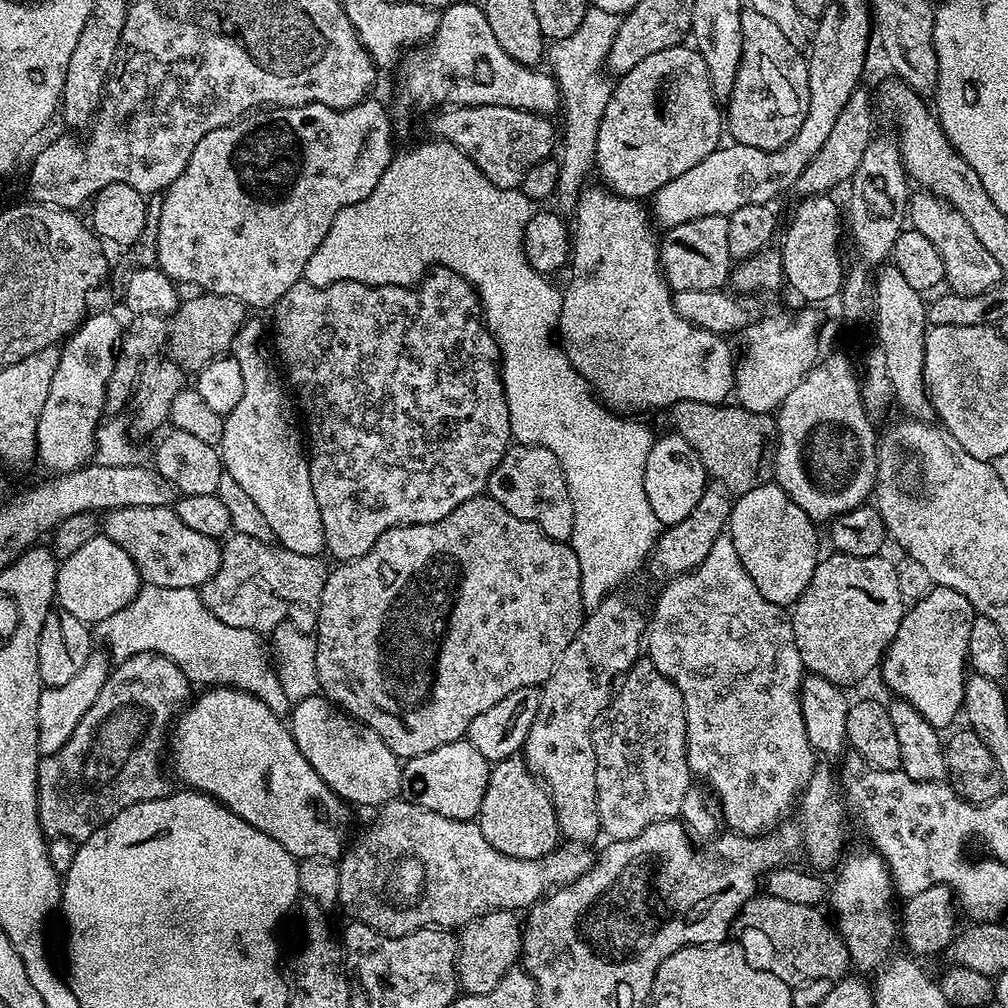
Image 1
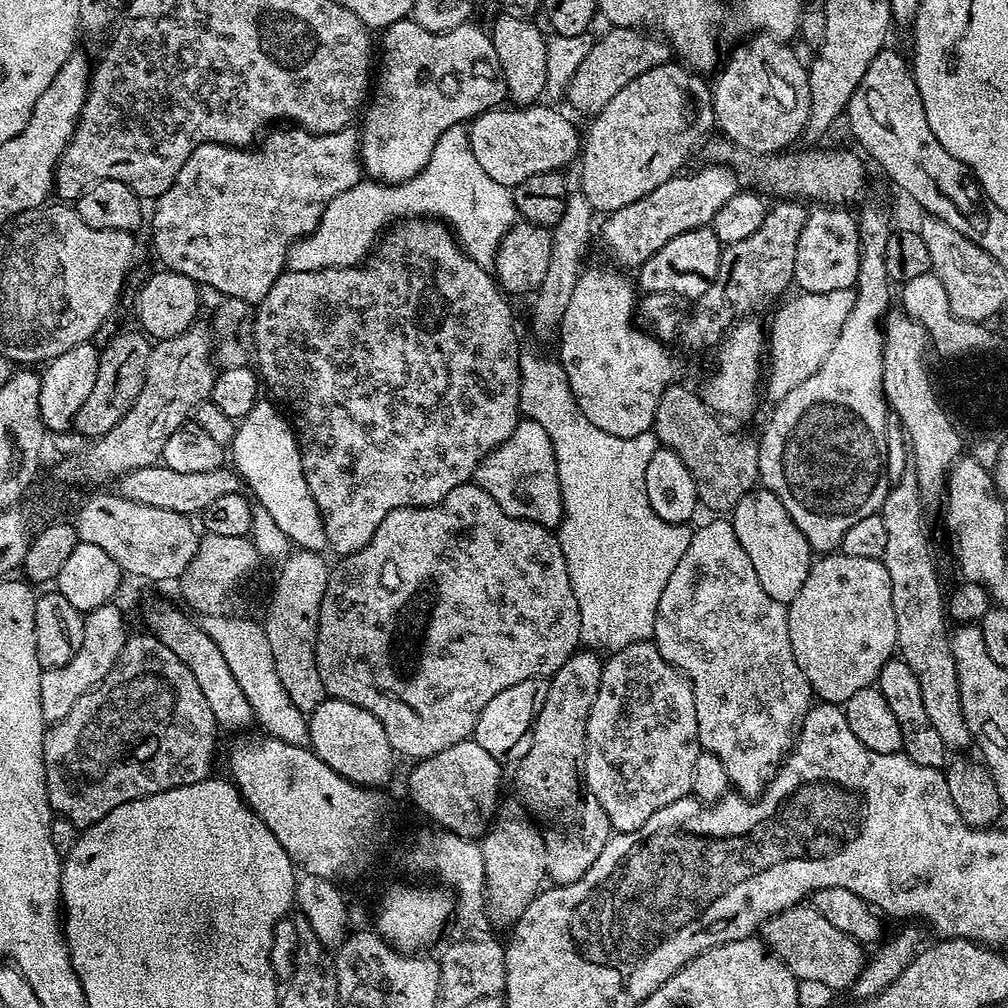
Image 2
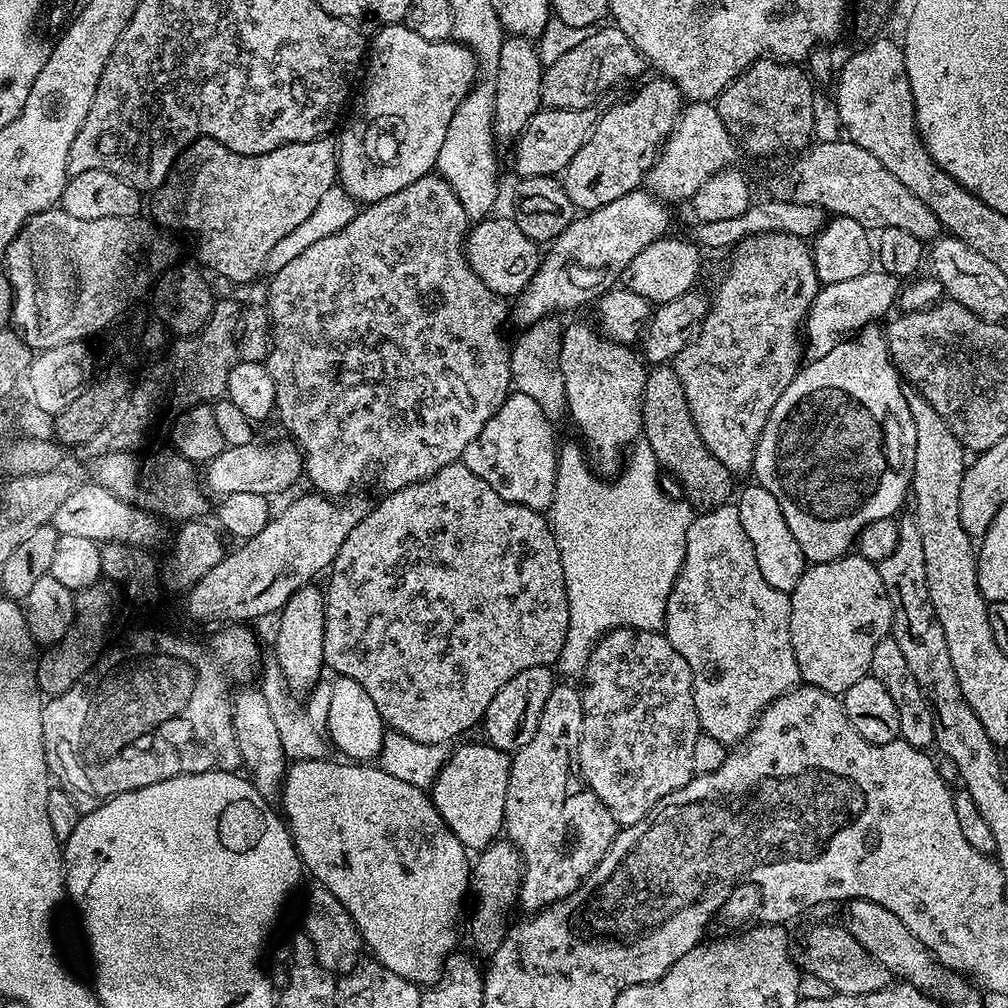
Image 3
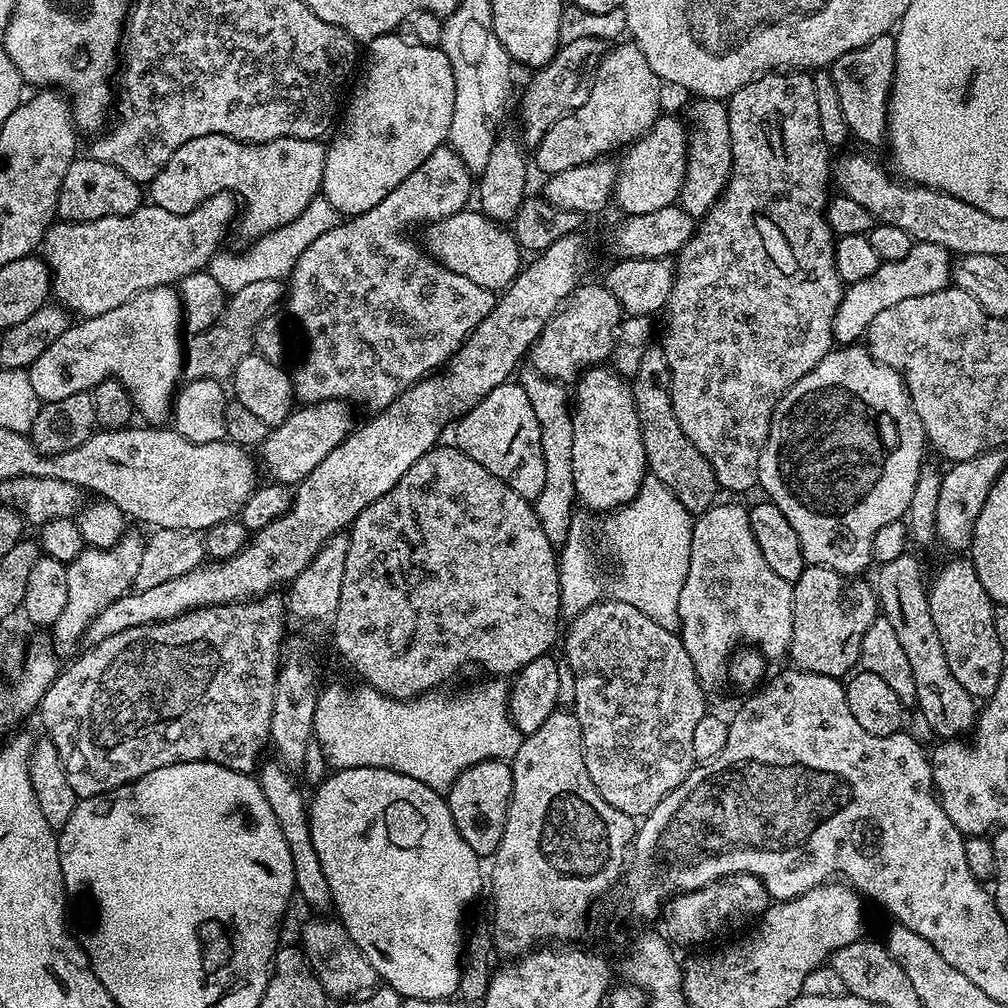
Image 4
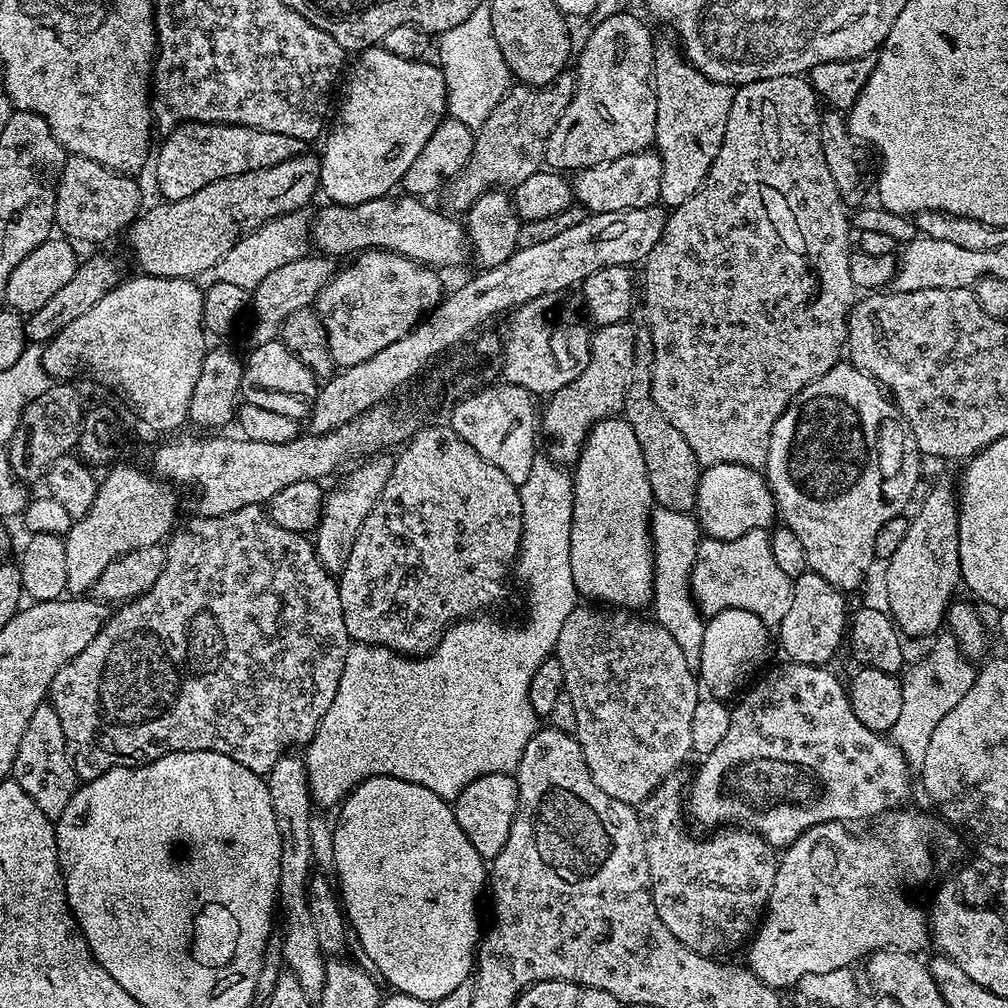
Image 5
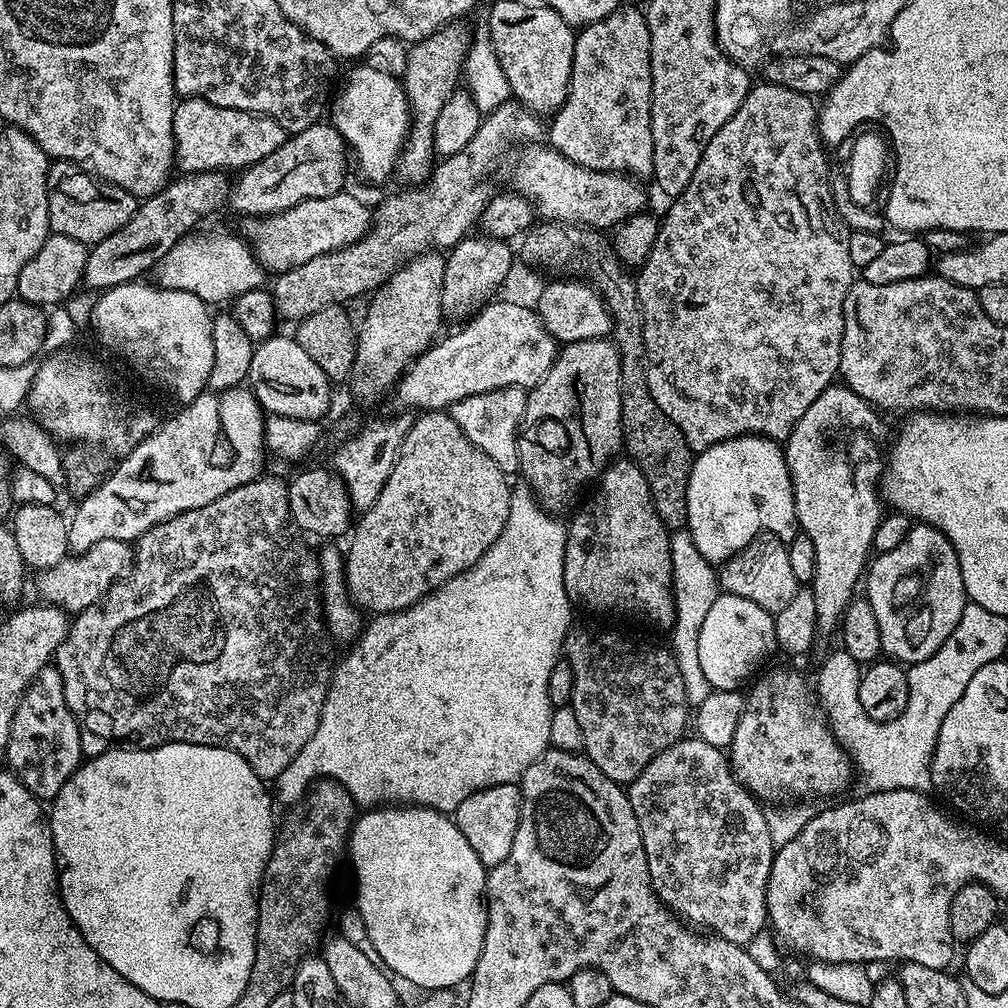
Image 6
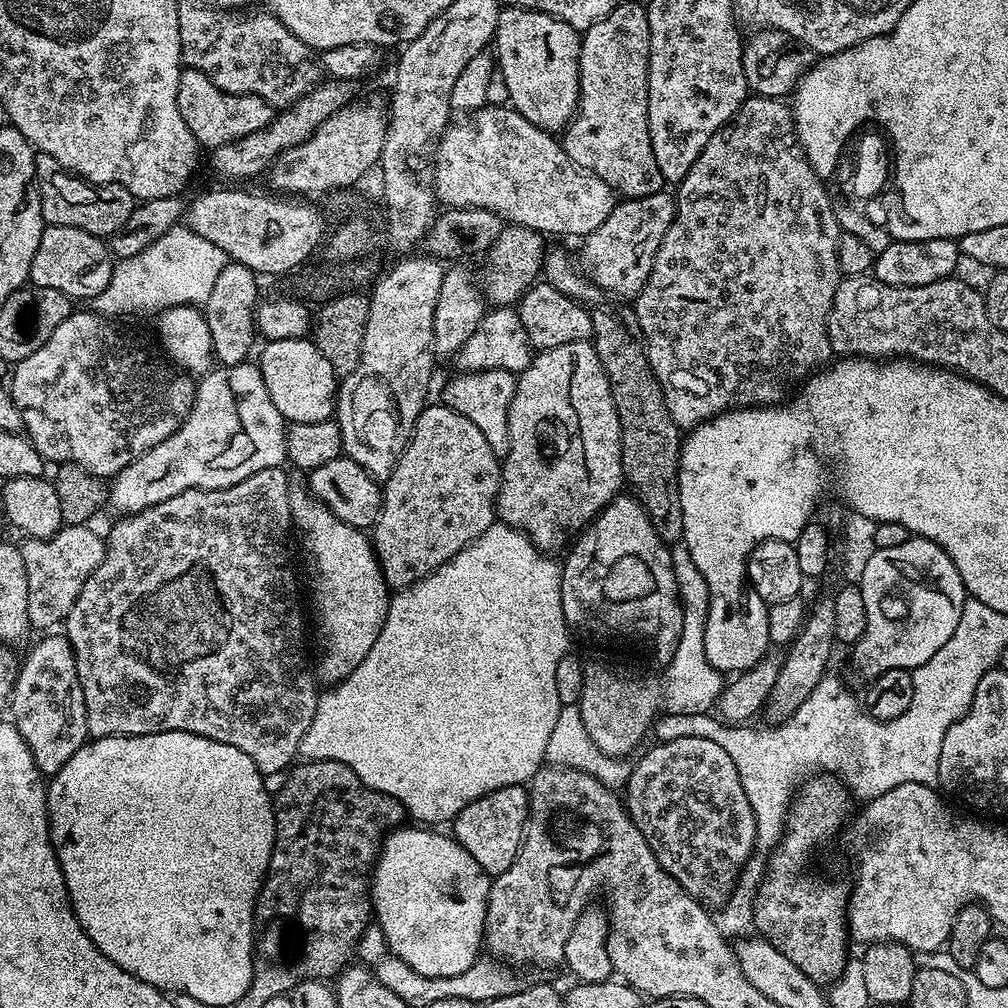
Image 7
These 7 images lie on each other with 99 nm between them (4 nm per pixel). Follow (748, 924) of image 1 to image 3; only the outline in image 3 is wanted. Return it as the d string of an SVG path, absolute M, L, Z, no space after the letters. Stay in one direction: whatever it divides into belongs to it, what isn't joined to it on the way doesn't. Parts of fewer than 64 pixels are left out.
M832 924L814 925L804 936L804 960L808 963L807 971L818 974L818 978L823 978L832 987L833 993L842 996L877 992L894 980L886 966L882 966L882 962L878 962L878 958L874 958L870 950L855 940L844 926L835 928Z

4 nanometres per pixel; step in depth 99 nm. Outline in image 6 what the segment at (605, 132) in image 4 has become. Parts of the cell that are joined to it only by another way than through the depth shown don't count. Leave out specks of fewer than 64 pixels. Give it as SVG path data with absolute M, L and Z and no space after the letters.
M621 6L606 14L593 24L585 24L576 32L576 45L574 46L574 62L572 63L572 77L568 83L568 97L566 102L551 117L550 127L546 132L546 140L551 147L557 148L570 162L578 166L586 166L595 172L623 172L633 178L646 178L652 176L654 170L654 138L652 137L652 71L650 70L650 30L648 17L643 11L636 8Z

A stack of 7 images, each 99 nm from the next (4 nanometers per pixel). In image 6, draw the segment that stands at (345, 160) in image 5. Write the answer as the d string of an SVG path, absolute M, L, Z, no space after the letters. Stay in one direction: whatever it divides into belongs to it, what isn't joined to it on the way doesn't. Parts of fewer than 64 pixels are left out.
M360 62L357 68L352 68L339 81L334 95L330 100L330 123L338 130L338 134L345 142L347 151L354 157L354 168L360 171L364 180L372 184L380 184L396 171L396 160L404 148L404 141L408 139L408 130L412 123L412 113L408 111L408 99L404 93L403 83L390 74L382 74L371 62Z

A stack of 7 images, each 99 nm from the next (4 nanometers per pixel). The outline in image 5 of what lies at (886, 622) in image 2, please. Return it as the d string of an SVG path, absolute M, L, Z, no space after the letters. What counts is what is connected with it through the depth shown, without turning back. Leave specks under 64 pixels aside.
M810 570L793 579L790 610L778 626L778 644L784 647L784 652L788 655L785 657L791 663L824 666L829 663L828 659L839 650L840 644L842 648L846 640L846 629L850 624L850 608L844 605L844 600L846 600L845 593L834 586L830 586L830 582L826 582L826 578L822 578Z

